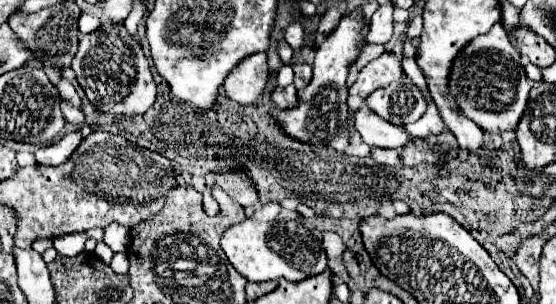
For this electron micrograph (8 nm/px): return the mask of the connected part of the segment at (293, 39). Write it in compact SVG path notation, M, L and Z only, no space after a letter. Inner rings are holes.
M292 22L284 29L284 39L293 47L299 49L305 39L305 31L300 22Z

